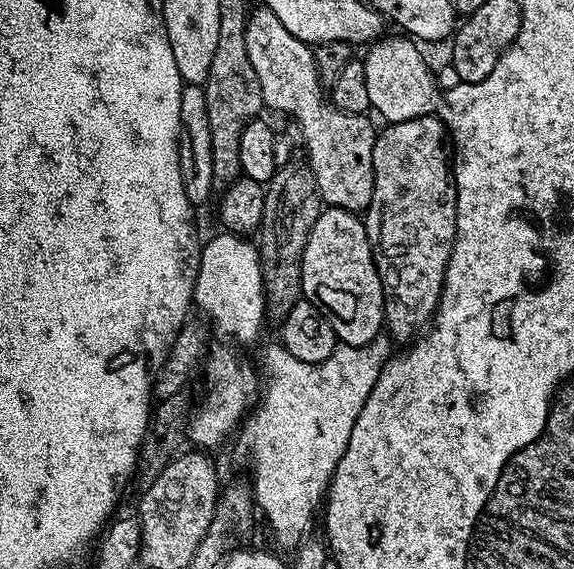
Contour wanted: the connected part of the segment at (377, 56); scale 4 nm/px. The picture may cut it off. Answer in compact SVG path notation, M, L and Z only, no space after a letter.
M404 35L400 37L390 37L384 41L374 44L366 59L363 58L362 64L367 78L368 97L371 108L386 119L387 124L399 123L400 121L412 120L418 116L433 114L437 110L437 95L439 98L440 88L433 70L429 69L425 57L418 49L419 44Z

